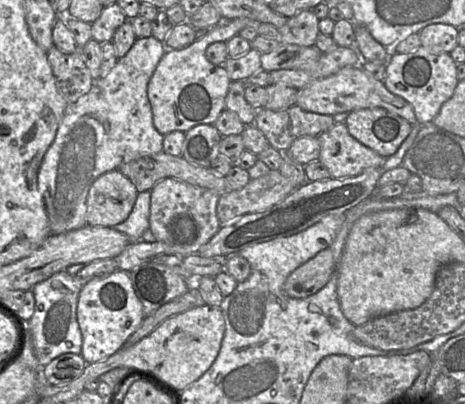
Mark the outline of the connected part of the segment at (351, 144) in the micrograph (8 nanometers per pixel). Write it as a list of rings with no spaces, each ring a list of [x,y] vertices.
[[[335,123],[318,139],[319,161],[332,178],[355,177],[370,168],[381,167],[386,159],[357,141],[345,123]]]

